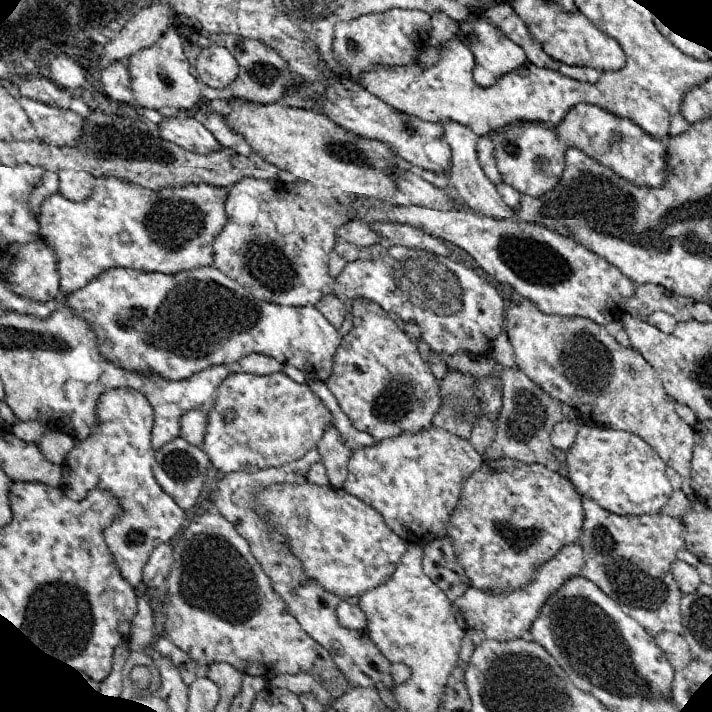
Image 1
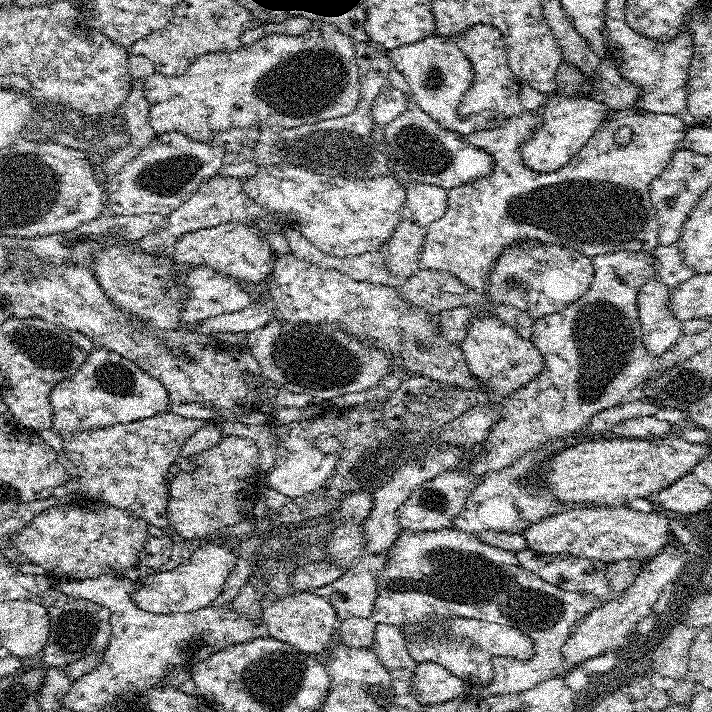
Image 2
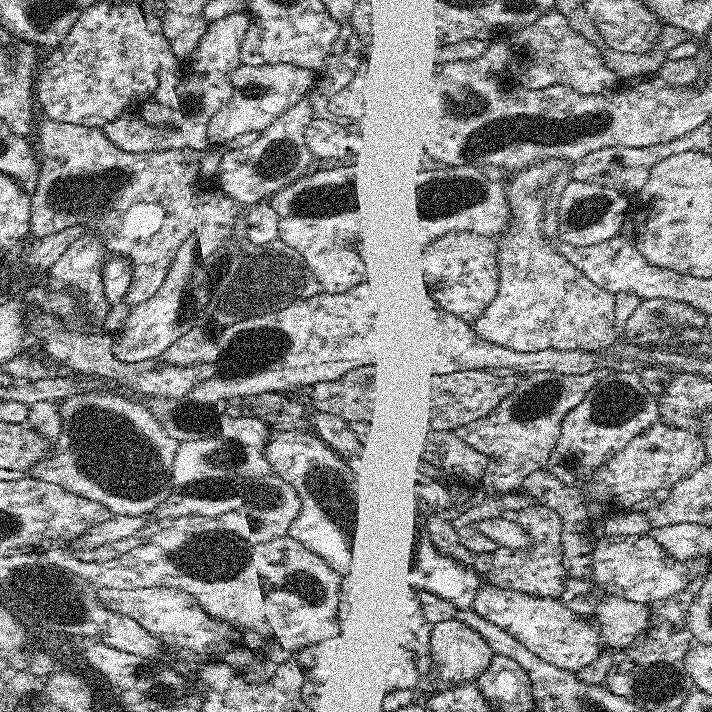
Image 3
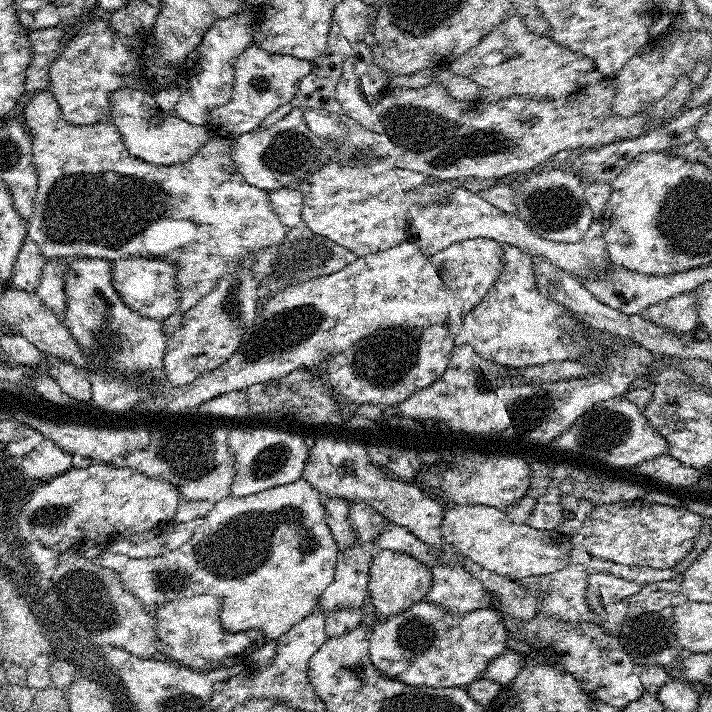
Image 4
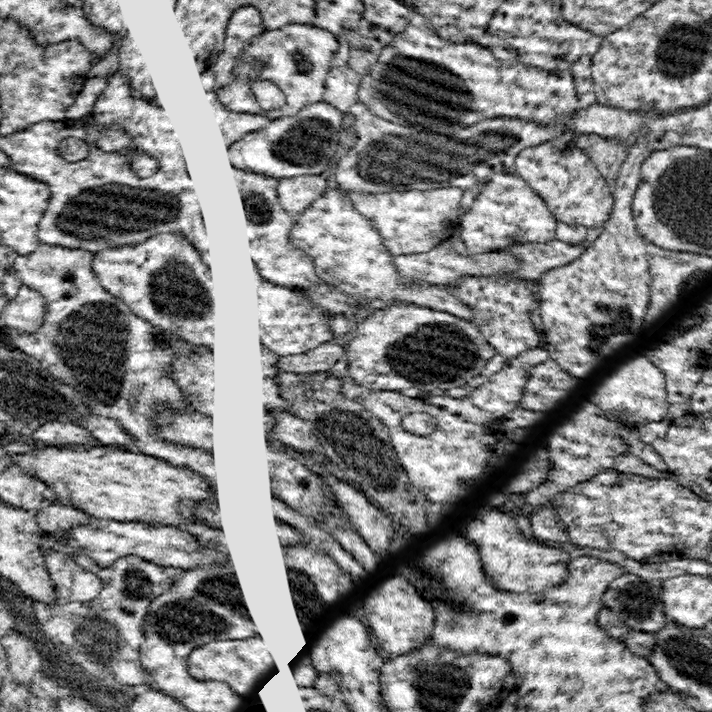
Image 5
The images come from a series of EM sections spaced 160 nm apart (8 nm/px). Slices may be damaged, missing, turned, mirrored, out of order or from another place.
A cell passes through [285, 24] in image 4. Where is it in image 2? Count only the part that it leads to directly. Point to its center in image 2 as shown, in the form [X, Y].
[396, 16]

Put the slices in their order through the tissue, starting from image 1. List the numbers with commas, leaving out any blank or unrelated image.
1, 5, 2, 4, 3

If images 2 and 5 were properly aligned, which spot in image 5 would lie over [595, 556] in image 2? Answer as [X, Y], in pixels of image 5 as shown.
[105, 565]

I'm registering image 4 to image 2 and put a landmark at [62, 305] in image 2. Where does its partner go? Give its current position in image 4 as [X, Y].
[641, 352]

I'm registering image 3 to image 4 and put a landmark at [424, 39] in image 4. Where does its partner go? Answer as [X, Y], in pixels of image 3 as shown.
[474, 8]

